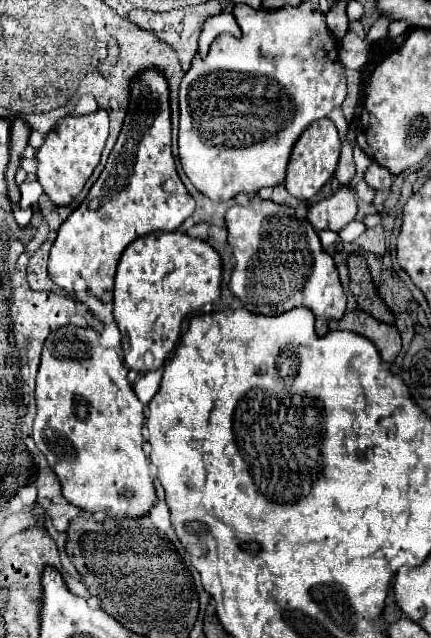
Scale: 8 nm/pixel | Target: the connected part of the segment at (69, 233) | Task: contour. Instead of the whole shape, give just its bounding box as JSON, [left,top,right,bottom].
[48,79,194,323]

